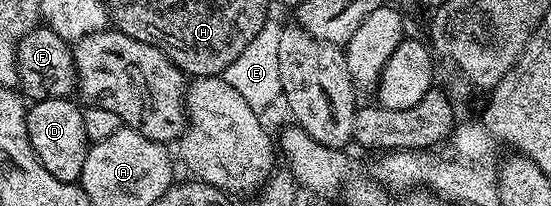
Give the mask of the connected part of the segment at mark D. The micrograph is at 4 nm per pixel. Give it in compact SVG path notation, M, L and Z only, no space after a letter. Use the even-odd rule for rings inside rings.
M60 97L34 101L27 109L27 135L39 163L60 181L80 182L83 159L87 159L90 142L87 131L83 131L82 106L76 100ZM77 104L77 105L76 105Z

